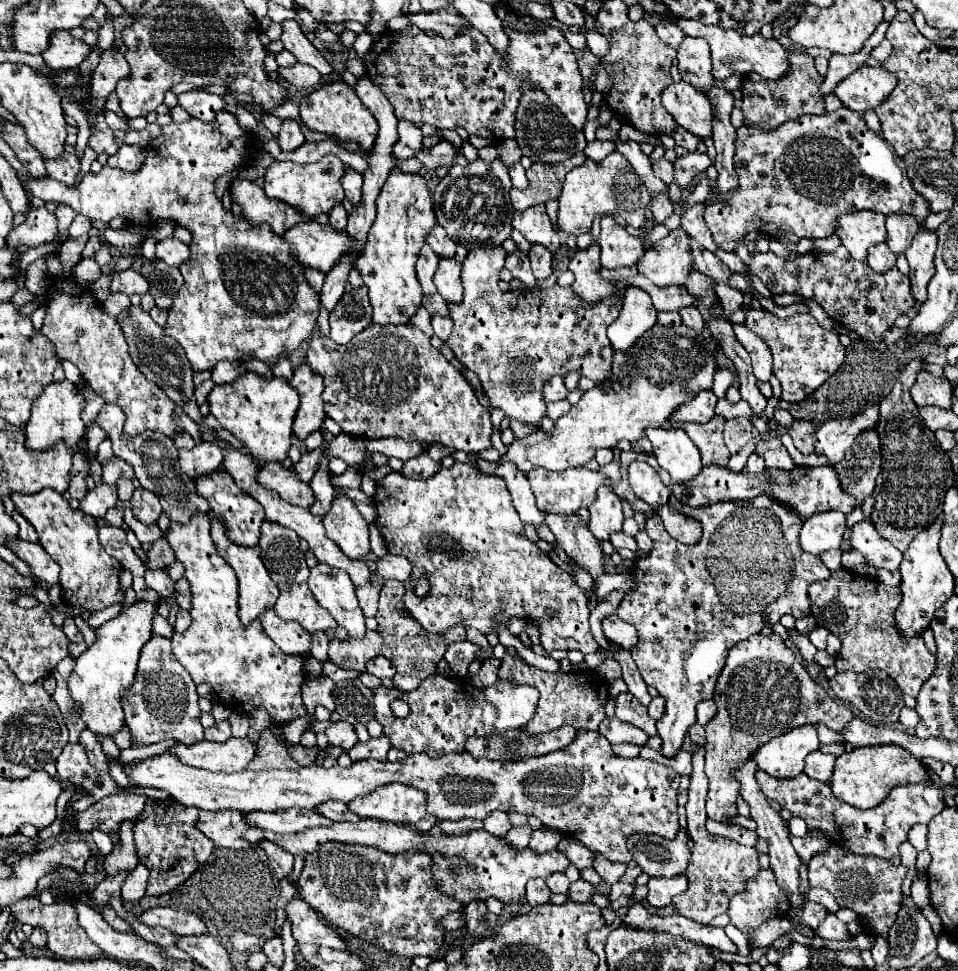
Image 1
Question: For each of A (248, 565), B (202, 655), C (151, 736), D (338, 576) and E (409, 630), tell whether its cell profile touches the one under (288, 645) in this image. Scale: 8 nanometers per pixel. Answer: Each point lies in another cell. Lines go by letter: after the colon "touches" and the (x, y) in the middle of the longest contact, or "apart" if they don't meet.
A: touches (264, 611)
B: touches (276, 644)
C: apart
D: apart
E: apart

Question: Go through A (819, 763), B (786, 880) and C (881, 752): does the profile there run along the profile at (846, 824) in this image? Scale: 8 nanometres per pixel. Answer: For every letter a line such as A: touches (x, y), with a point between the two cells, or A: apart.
A: touches (814, 778)
B: touches (760, 787)
C: touches (879, 802)

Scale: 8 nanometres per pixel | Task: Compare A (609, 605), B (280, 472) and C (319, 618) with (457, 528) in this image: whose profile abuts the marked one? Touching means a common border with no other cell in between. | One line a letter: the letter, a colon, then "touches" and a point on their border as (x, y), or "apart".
A: touches (592, 633)
B: apart
C: apart

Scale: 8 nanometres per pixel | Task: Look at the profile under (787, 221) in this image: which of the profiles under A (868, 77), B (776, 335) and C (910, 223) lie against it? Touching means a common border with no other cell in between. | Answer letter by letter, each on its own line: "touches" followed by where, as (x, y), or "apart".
A: touches (852, 110)
B: apart
C: touches (905, 213)

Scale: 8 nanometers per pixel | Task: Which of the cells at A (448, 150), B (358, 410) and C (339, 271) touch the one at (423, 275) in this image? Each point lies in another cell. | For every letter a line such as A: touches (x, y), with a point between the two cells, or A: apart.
A: apart
B: apart
C: apart

